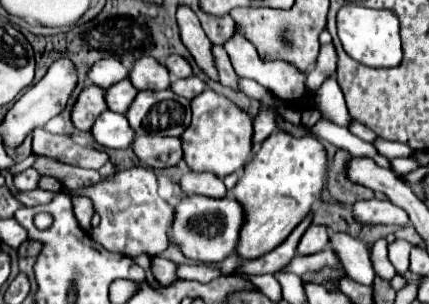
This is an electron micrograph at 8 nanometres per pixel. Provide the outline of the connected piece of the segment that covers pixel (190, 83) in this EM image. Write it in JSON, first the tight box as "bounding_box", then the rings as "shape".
{"bounding_box":[169,77,205,99],"shape":[[[185,77],[185,79],[173,79],[169,89],[185,99],[193,99],[195,95],[199,95],[205,89],[205,83],[197,77]]]}

